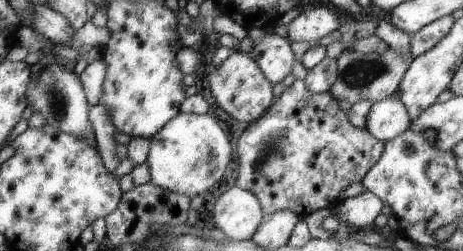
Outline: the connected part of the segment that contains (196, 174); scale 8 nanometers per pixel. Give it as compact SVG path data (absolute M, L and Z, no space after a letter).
M180 111L151 138L146 159L149 163L150 182L161 189L189 195L190 198L204 194L225 175L232 153L227 134L211 113Z

